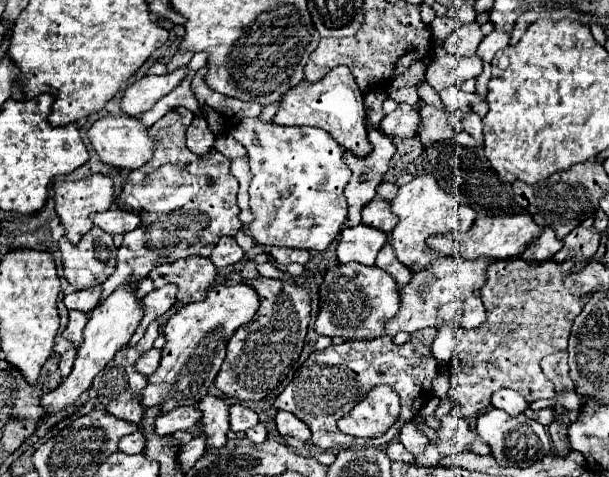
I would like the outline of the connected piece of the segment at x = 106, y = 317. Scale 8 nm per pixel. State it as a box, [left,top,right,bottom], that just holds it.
[42,284,144,414]

